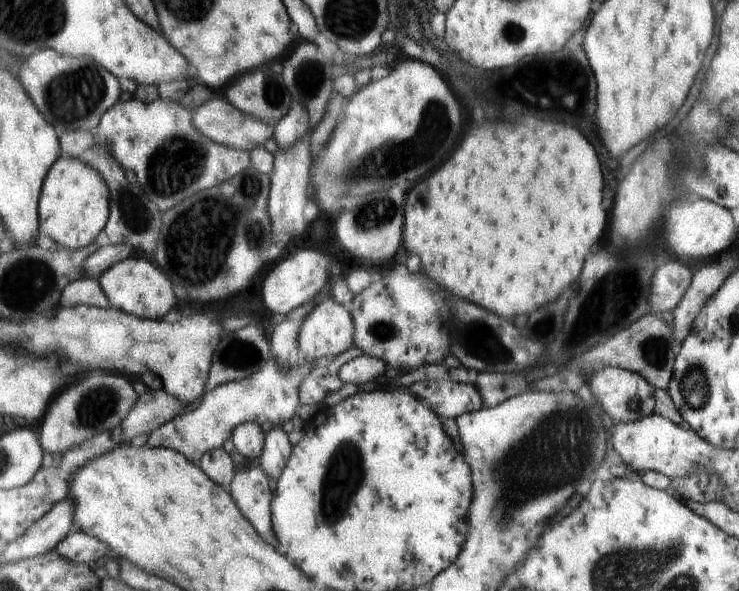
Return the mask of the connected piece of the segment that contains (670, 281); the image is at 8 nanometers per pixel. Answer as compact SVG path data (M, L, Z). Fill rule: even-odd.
M680 259L660 265L654 272L650 286L647 302L650 315L662 318L663 313L672 314L690 286L693 274Z

